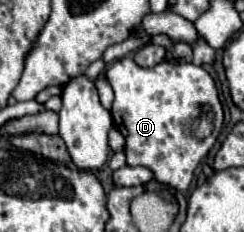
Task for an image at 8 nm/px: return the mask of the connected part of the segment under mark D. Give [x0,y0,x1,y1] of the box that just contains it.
[106,56,224,192]

